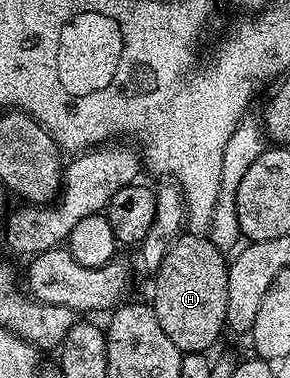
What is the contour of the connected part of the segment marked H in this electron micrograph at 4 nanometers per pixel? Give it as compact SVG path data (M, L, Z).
M182 233L173 239L166 250L163 260L159 264L157 273L152 279L153 299L151 305L155 316L159 320L159 328L171 336L171 344L186 354L200 354L212 351L217 337L226 333L227 316L227 292L228 292L228 270L227 258L223 251L209 241L208 237L197 234Z

